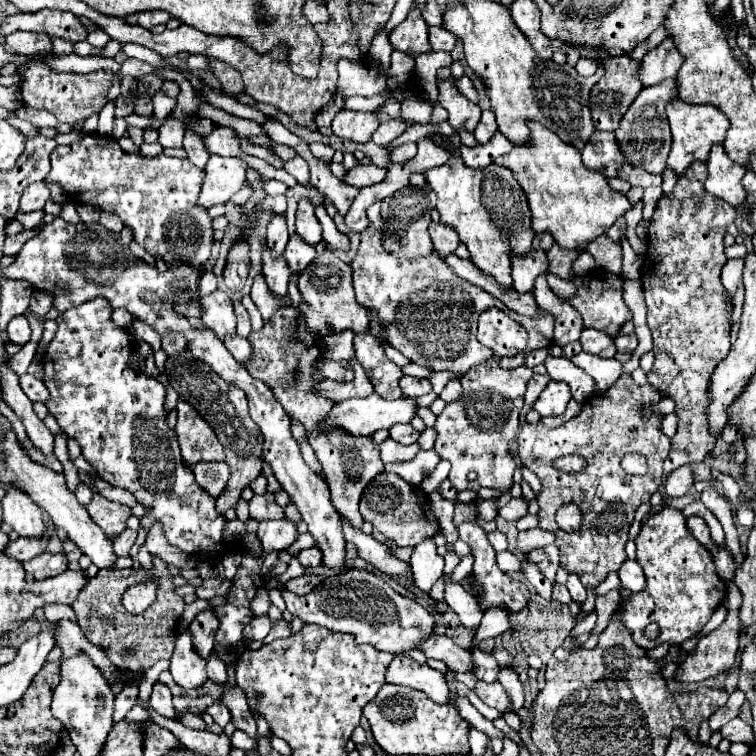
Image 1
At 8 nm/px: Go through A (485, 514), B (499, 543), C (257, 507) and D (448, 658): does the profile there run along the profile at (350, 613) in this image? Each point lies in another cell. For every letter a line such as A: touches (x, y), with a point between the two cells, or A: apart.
A: apart
B: apart
C: apart
D: touches (426, 639)

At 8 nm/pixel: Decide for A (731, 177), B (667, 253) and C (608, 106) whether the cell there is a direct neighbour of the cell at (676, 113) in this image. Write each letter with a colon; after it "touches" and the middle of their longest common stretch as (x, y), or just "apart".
A: touches (711, 148)
B: touches (691, 163)
C: apart

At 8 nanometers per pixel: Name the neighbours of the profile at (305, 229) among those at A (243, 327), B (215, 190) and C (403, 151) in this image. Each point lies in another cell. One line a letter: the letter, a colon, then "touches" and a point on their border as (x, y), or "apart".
A: apart
B: apart
C: apart

